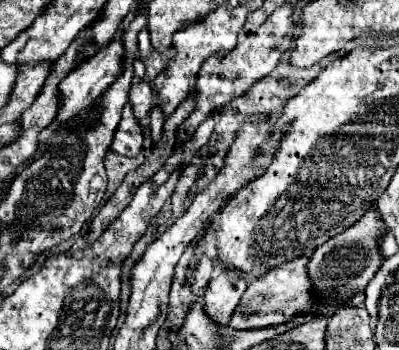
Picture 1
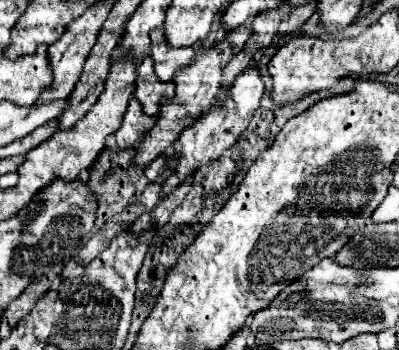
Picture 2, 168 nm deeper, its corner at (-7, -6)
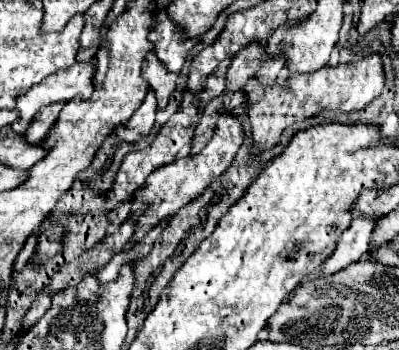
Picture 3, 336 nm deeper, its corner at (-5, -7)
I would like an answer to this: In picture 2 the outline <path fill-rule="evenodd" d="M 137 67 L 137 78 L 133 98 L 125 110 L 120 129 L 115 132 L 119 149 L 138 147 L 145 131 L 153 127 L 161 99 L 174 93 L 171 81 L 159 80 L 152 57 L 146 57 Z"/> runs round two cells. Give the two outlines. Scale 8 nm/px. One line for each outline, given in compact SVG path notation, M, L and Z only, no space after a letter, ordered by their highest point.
M146 57L137 67L137 78L133 97L140 101L141 109L148 116L157 116L161 99L174 93L171 81L159 80L154 69L152 57Z
M131 98L125 110L120 129L115 132L115 139L119 149L138 147L144 137L145 131L153 127L154 118L144 114L140 101Z

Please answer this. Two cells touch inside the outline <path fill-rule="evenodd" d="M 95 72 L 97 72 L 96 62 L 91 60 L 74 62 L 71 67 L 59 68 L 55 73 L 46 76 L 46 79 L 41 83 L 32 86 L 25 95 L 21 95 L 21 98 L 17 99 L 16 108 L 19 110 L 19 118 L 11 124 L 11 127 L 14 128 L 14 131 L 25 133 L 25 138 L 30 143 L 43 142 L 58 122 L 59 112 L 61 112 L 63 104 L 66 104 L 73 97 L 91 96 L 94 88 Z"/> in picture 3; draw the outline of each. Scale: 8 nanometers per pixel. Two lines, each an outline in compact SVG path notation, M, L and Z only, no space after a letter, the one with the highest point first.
M91 60L74 62L71 67L59 68L55 73L46 76L41 83L32 86L25 95L17 99L19 118L11 124L11 127L14 131L25 133L39 108L54 103L66 104L73 97L91 96L95 72L97 72L96 62Z
M54 103L39 108L25 132L26 140L29 140L30 143L43 142L44 138L46 138L50 130L53 130L54 125L58 122L59 112L61 112L62 108L63 103Z

